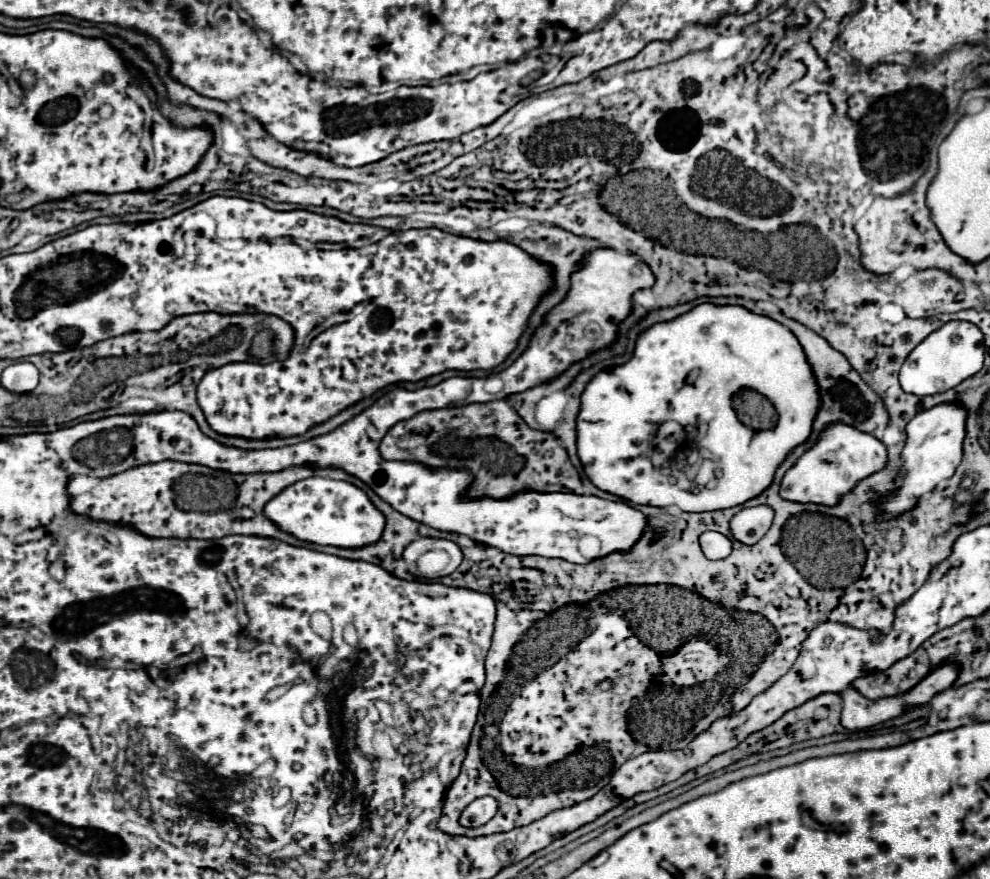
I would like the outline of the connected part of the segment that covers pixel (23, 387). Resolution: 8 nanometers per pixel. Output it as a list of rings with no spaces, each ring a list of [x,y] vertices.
[[[13,363],[1,374],[3,389],[11,393],[31,393],[39,383],[39,371],[31,363]]]

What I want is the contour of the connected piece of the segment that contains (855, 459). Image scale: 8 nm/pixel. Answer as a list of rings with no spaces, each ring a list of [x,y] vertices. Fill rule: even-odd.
[[[837,423],[827,427],[817,445],[803,453],[795,467],[791,467],[781,481],[781,497],[797,503],[815,503],[815,505],[837,505],[843,493],[855,489],[855,485],[869,477],[871,473],[881,471],[887,465],[885,445],[869,433],[861,433],[849,425]]]

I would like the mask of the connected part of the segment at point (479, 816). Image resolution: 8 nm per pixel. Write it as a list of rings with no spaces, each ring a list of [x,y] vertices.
[[[479,797],[473,803],[469,803],[463,813],[459,823],[463,827],[481,827],[485,825],[493,815],[497,813],[497,801],[493,797]]]

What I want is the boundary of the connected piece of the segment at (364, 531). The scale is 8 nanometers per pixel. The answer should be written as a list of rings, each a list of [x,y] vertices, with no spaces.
[[[323,477],[303,479],[283,489],[283,493],[275,495],[263,507],[263,513],[281,531],[301,541],[317,543],[317,545],[335,545],[345,549],[355,549],[375,543],[385,527],[385,517],[381,515],[381,511],[375,509],[375,505],[369,501],[365,491],[361,491],[351,483],[323,479]]]

